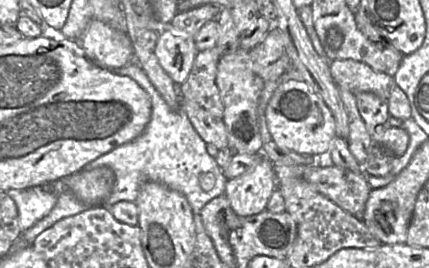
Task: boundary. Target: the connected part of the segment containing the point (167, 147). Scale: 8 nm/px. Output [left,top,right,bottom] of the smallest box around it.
[83,62,228,215]

